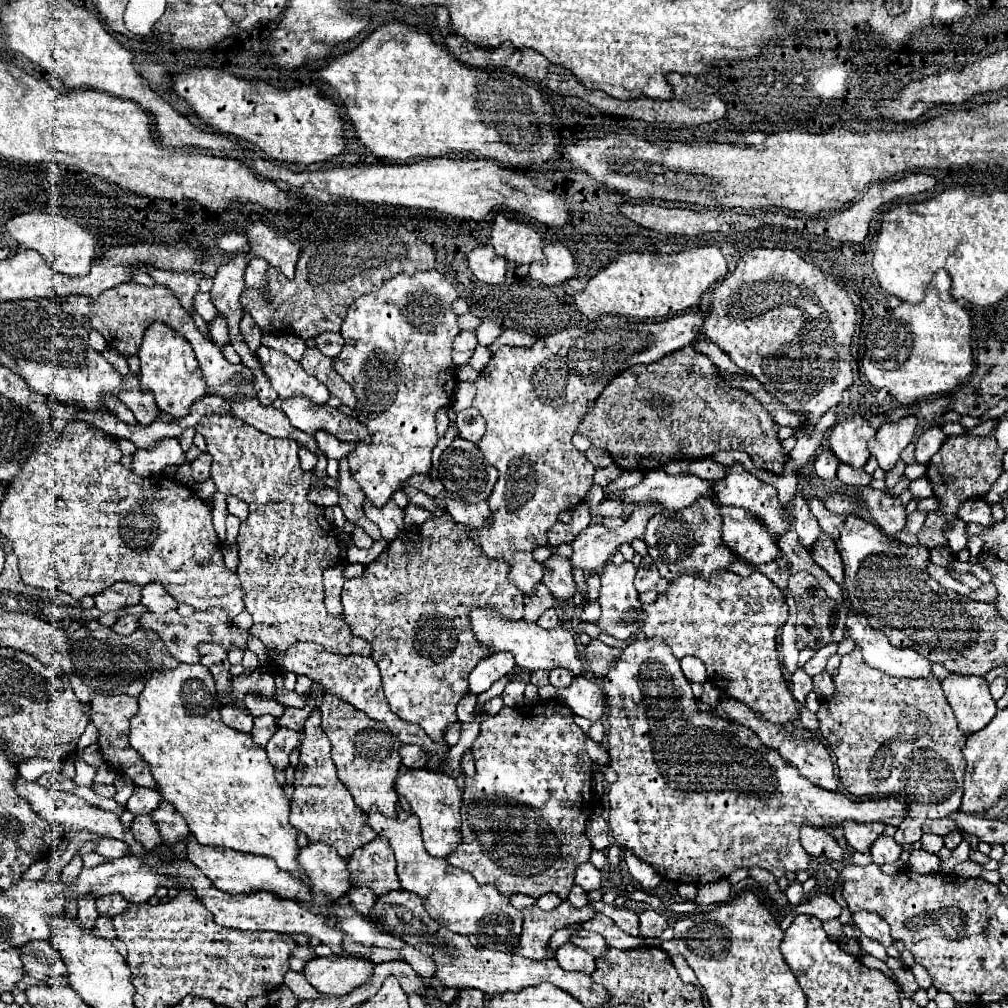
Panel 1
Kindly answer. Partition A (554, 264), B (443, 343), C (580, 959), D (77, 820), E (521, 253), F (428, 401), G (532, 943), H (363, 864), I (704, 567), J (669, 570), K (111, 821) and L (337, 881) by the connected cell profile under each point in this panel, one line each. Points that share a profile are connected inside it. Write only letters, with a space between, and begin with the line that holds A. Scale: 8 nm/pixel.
A
B F
C
D K
E
G
H
I J
L

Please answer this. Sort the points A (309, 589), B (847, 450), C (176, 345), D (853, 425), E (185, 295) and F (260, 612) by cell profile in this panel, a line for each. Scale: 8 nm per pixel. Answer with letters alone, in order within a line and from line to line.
A F
B D
C
E

